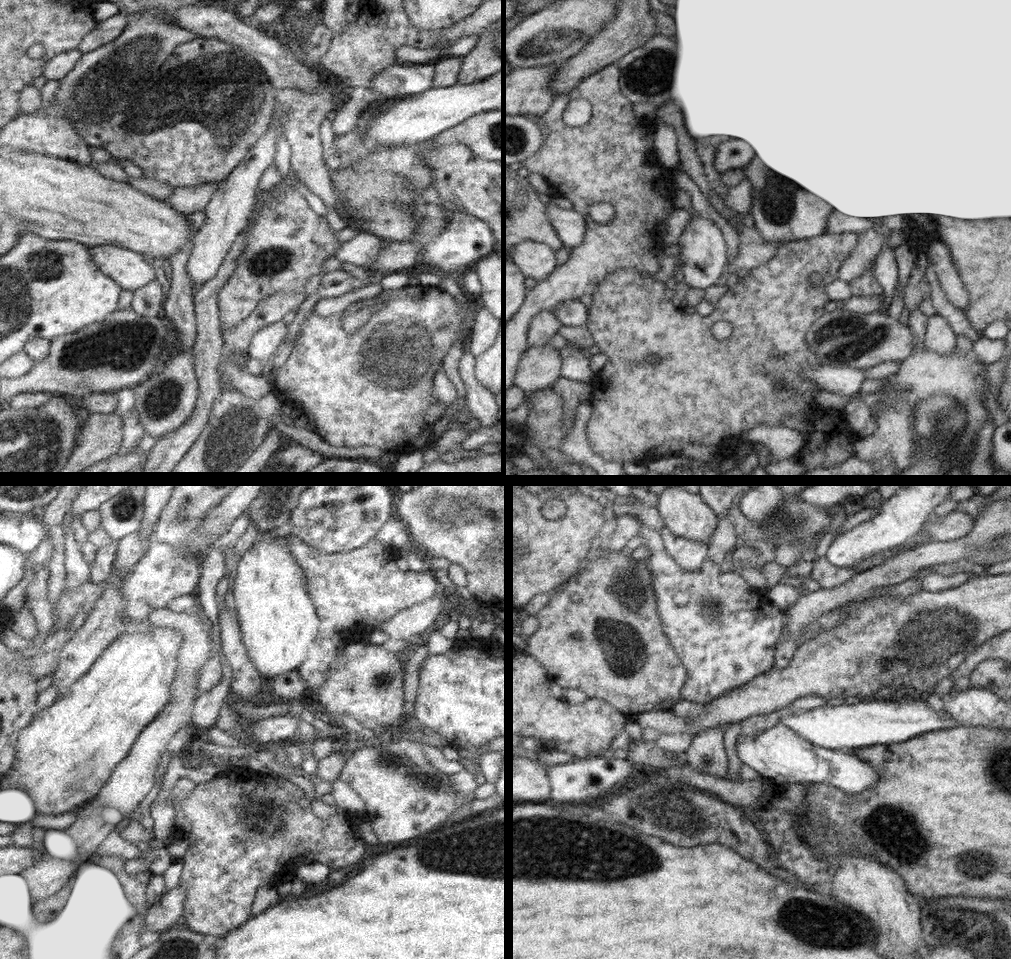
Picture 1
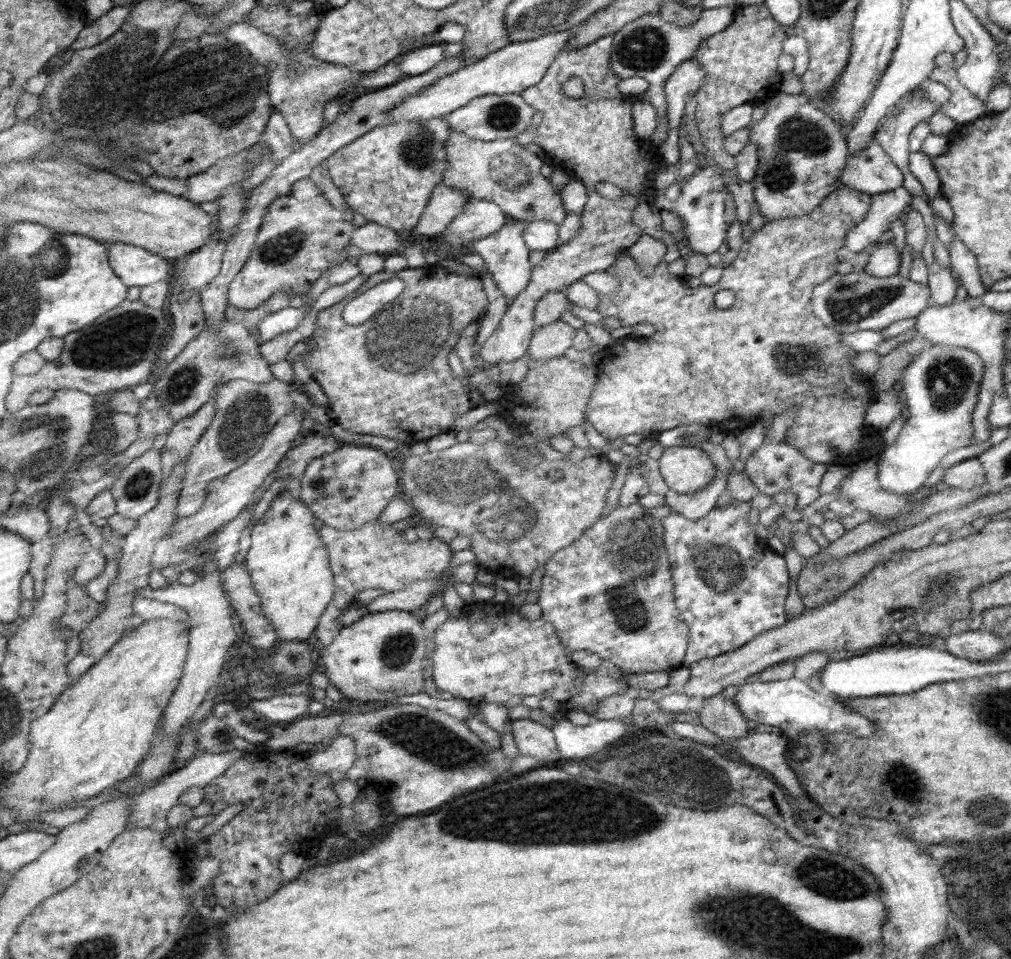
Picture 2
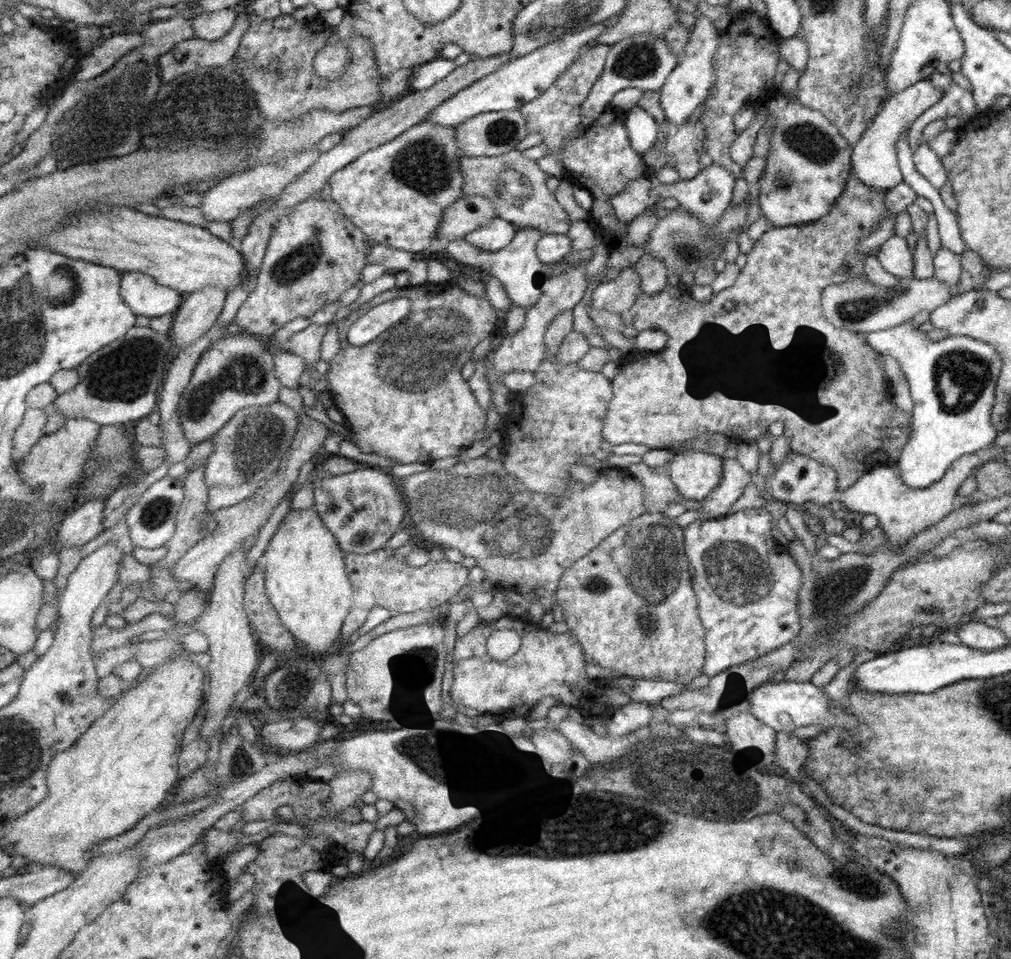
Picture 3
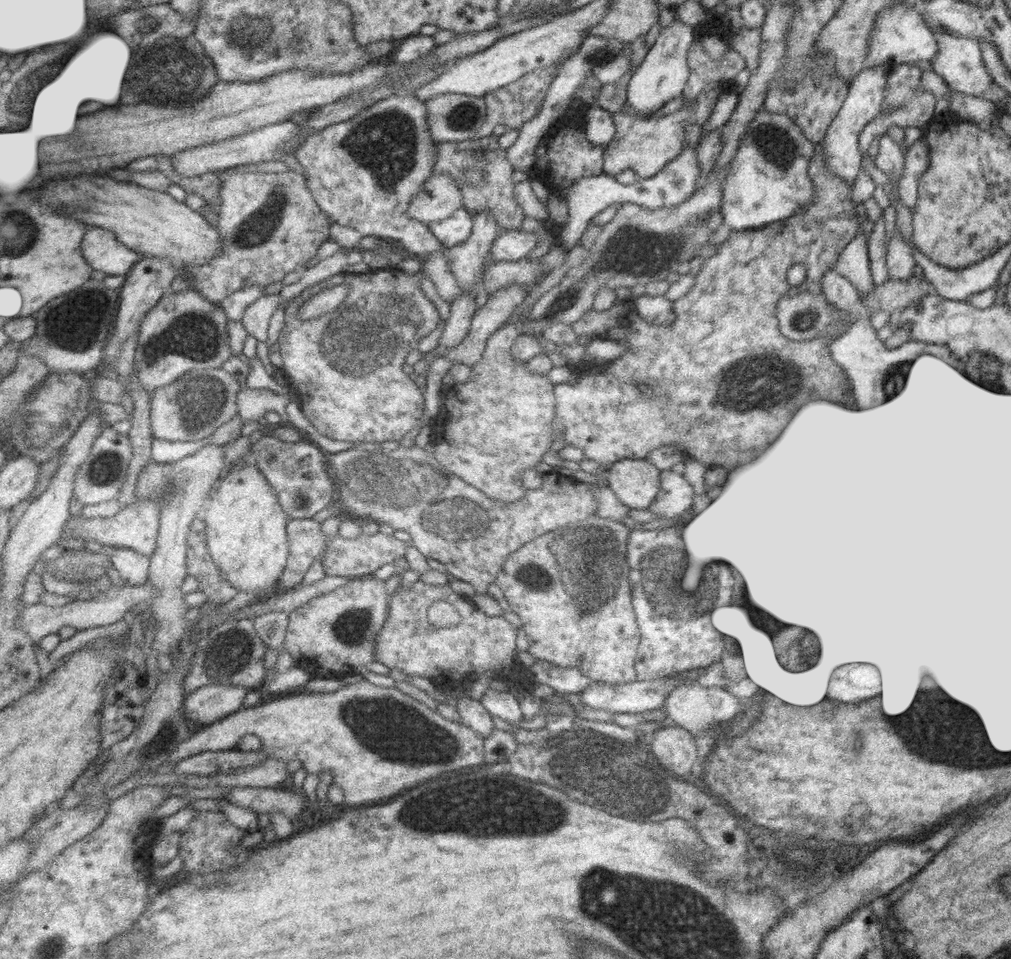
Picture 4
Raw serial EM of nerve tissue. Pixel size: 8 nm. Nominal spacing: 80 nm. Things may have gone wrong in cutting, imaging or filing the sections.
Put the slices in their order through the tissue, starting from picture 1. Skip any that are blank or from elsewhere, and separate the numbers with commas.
1, 2, 3, 4

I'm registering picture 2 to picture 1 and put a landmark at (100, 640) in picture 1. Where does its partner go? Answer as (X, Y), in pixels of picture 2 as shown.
(116, 621)

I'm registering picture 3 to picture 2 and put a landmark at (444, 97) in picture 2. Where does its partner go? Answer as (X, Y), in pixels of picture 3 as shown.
(444, 114)

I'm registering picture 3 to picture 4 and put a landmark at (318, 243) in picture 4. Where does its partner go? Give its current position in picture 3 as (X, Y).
(366, 265)

